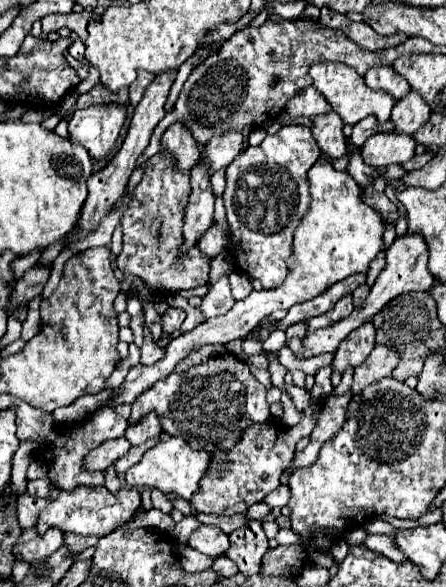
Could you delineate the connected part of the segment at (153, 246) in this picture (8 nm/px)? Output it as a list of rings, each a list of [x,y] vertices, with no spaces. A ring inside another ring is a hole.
[[[157,152],[149,158],[149,166],[145,170],[143,180],[137,184],[131,204],[121,220],[123,226],[123,252],[119,254],[117,266],[125,274],[141,276],[157,296],[164,297],[166,292],[181,288],[197,288],[207,284],[209,280],[209,258],[203,256],[197,248],[189,250],[185,256],[179,254],[181,246],[181,226],[183,226],[183,210],[189,196],[189,172],[175,170],[171,160]],[[161,250],[171,250],[161,260]]]

